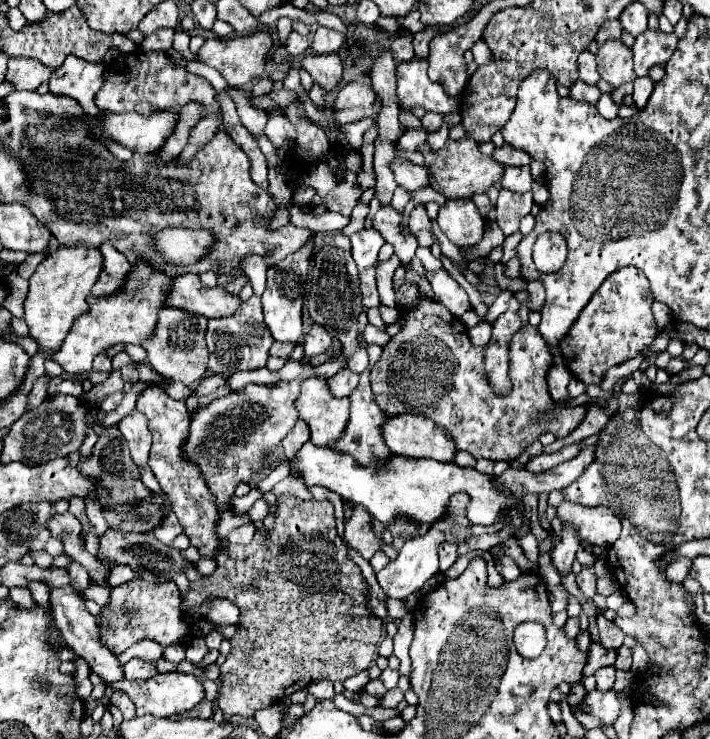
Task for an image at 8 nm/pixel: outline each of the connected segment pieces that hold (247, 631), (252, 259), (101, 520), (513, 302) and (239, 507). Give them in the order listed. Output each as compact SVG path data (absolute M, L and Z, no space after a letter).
M280 496L278 498L278 518L276 518L276 526L266 532L266 530L256 530L254 534L254 540L250 546L228 546L220 556L218 556L218 568L216 572L206 578L204 582L192 582L190 584L190 592L186 596L182 596L182 608L184 608L184 614L190 618L194 618L200 605L210 598L210 596L216 596L216 598L224 598L224 600L230 600L232 604L236 604L240 610L242 610L242 616L240 616L240 630L238 634L232 638L232 652L228 654L226 662L220 666L222 670L222 688L220 688L220 710L228 716L242 716L242 718L252 718L258 710L262 708L268 708L272 706L274 702L290 696L294 690L300 690L300 688L306 688L312 680L320 680L320 678L328 678L332 682L340 680L344 682L346 678L366 670L372 662L372 656L376 652L376 644L382 636L382 620L378 620L374 614L368 612L368 596L370 596L370 590L368 586L364 584L364 576L360 572L360 568L348 558L348 550L342 542L342 538L338 536L338 530L336 530L336 516L334 516L334 504L328 502L328 500L298 500L294 496Z
M244 256L244 260L240 262L242 270L248 274L250 278L250 284L254 286L254 294L260 296L264 292L264 284L266 284L266 270L268 270L268 264L266 264L266 256Z
M88 496L86 498L86 514L90 518L90 522L96 526L96 536L102 534L104 530L108 530L108 522L102 514L102 506L98 504L98 500L94 496Z
M502 290L502 292L498 294L498 298L494 300L494 304L490 306L486 320L492 324L492 314L502 314L502 312L506 312L506 310L516 312L518 306L520 306L520 304L518 304L518 300L514 298L514 292L512 292L512 290Z
M256 488L252 489L246 496L234 496L234 498L230 500L230 504L232 504L232 508L234 508L238 514L243 514L252 507L258 498L264 498L264 492L260 492L260 490Z

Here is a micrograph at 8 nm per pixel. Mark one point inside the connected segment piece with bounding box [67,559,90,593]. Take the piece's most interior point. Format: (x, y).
(80, 577)

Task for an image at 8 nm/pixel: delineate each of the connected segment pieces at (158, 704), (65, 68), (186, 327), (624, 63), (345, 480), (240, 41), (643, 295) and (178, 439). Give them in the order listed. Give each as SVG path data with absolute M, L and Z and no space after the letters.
M168 672L168 674L156 674L148 680L130 681L123 679L113 682L110 686L114 690L124 690L128 692L128 696L132 698L132 702L136 704L136 716L142 714L154 714L154 716L172 716L172 714L180 714L186 710L192 710L196 704L202 702L204 698L204 688L202 684L196 680L196 676L192 674L184 674L184 672Z
M68 56L64 64L54 70L50 78L50 92L70 96L80 102L86 114L100 114L100 108L94 104L94 96L104 86L102 62L84 62L84 58Z
M166 306L164 310L160 310L160 322L156 326L154 336L148 338L146 342L142 342L142 348L148 352L150 366L154 370L158 370L162 376L180 380L186 386L200 380L208 368L206 366L208 350L206 350L206 342L204 342L206 322L208 322L208 318L204 318L200 314L192 314L188 310L180 310L180 308L172 308L172 306Z
M608 40L598 48L598 72L600 78L610 82L614 88L634 82L636 72L632 66L632 50L626 48L620 40Z
M306 442L302 450L298 452L298 460L290 462L290 468L300 472L304 476L306 486L318 484L324 486L338 496L352 500L354 504L360 504L370 510L374 518L378 518L384 526L394 516L408 516L416 522L434 522L444 514L444 508L448 504L448 498L454 492L468 492L470 504L468 504L468 518L474 524L494 524L498 516L508 510L508 524L520 528L522 524L522 504L514 496L500 494L494 486L490 486L490 476L478 472L476 468L462 468L454 462L442 464L436 460L416 460L416 458L404 458L404 456L392 456L386 466L378 464L366 464L360 466L352 456L338 454L330 448L316 446L312 442Z
M256 32L250 36L234 36L234 38L212 36L202 44L202 48L196 54L196 60L216 68L222 74L222 78L228 82L228 86L242 88L248 82L252 82L264 74L266 58L268 58L270 50L272 50L272 38L266 32Z
M626 266L616 270L616 274L610 274L600 290L590 298L588 306L584 306L572 330L560 342L570 372L584 384L600 384L610 366L630 360L640 350L648 348L658 334L652 316L652 302L654 298L648 290L648 278L644 278L642 270Z
M150 384L138 394L136 410L140 410L148 418L150 432L154 436L154 444L150 450L150 468L160 482L162 490L168 494L172 500L172 510L176 512L184 532L192 540L192 544L200 550L202 556L214 558L214 552L220 546L220 538L216 536L216 520L218 520L218 510L216 510L216 498L206 486L204 478L200 476L200 470L186 462L182 458L182 444L188 436L188 424L190 424L190 414L184 402L178 402L170 398L160 386Z

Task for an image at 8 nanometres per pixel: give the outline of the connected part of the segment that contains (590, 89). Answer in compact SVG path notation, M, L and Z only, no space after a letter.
M576 80L572 86L570 86L570 96L574 100L580 100L580 102L588 102L588 104L596 104L598 98L600 98L600 92L596 86L590 86L582 80Z

